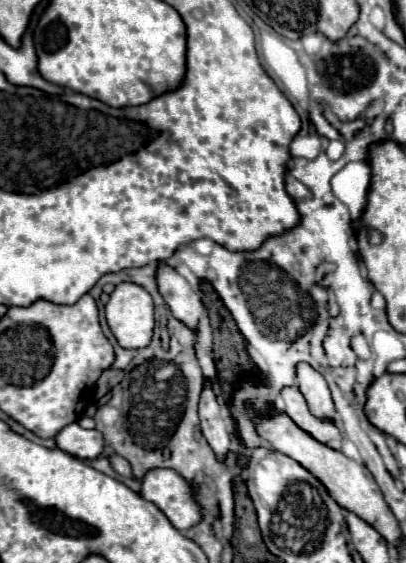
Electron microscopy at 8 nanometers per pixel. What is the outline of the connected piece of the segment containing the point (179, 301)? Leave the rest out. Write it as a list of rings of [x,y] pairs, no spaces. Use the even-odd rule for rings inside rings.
[[[169,265],[157,267],[157,287],[171,313],[191,329],[197,329],[203,315],[201,299],[193,293],[189,283]]]

